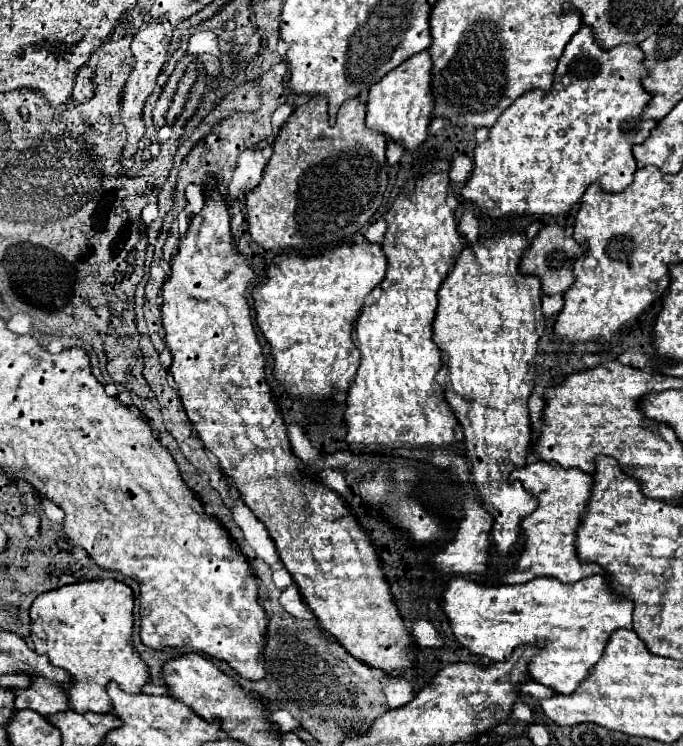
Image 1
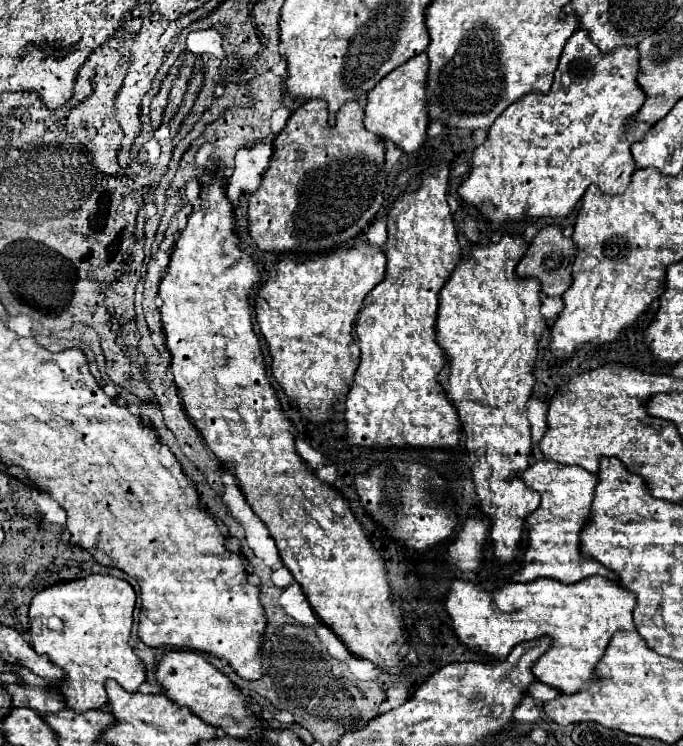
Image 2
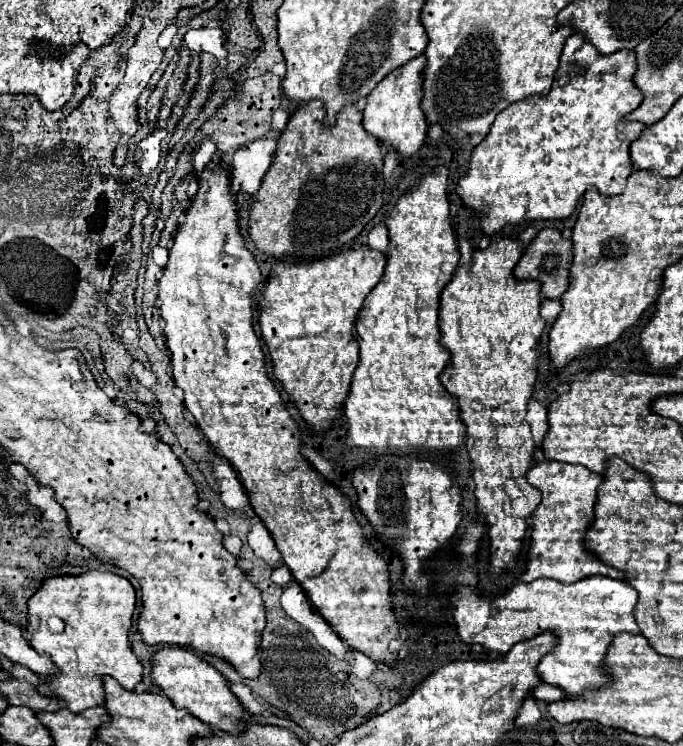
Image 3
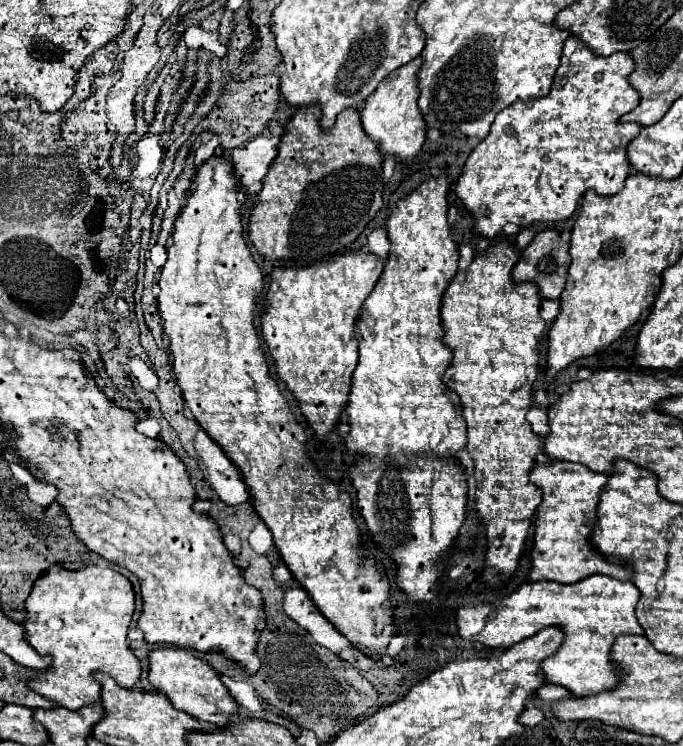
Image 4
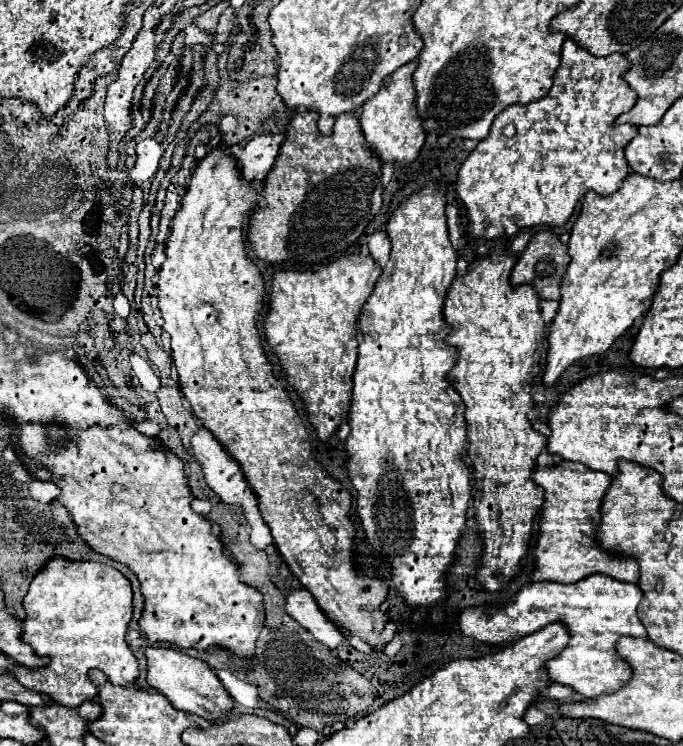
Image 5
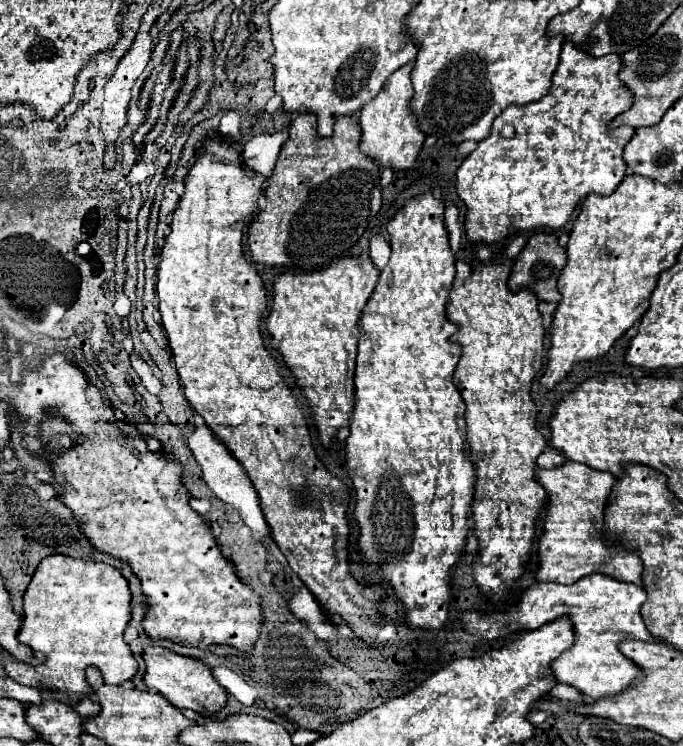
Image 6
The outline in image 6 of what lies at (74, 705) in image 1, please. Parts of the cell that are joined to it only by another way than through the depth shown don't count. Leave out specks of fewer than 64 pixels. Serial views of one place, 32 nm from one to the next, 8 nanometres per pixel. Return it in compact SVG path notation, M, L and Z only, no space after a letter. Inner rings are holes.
M68 556L46 558L24 594L24 620L18 634L18 640L28 644L36 658L44 658L44 664L20 664L6 654L6 674L18 684L56 692L68 704L80 702L94 692L86 682L88 666L96 666L108 684L132 680L138 672L138 662L124 642L124 630L132 612L130 600L128 580L114 566L92 560L68 560Z

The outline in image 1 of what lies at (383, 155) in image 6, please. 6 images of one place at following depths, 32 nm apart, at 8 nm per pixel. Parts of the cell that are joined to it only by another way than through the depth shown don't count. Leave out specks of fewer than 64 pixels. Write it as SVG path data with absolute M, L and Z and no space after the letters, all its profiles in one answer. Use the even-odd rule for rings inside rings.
M428 50L418 52L410 60L404 60L404 64L388 72L388 76L384 76L370 88L366 124L378 132L384 132L392 140L402 140L408 150L418 148L426 140L428 126L432 120L434 96L430 88L432 84L430 76L432 76L432 60Z

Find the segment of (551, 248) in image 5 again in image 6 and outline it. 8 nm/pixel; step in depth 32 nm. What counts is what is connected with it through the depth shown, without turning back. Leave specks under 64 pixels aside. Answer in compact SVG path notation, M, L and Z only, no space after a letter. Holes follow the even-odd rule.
M538 232L534 236L530 236L528 244L524 246L524 250L516 256L516 262L512 266L512 274L508 280L508 286L512 290L520 290L520 288L530 288L540 300L546 302L558 302L560 300L560 292L556 288L560 270L566 266L568 256L566 256L566 248L562 248L558 244L558 238L550 232Z

